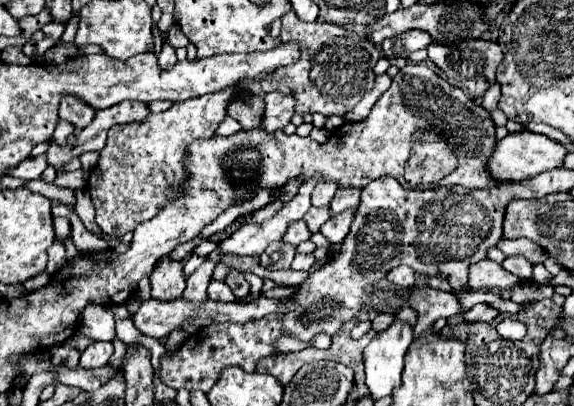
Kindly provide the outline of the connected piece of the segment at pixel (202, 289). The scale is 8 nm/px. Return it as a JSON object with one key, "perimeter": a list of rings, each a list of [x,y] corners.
{"perimeter":[[[210,260],[204,262],[202,266],[196,268],[196,272],[188,278],[186,282],[186,290],[184,290],[184,298],[190,300],[190,302],[204,302],[208,298],[206,294],[206,288],[210,284],[210,276],[212,276],[212,270],[214,270],[216,264],[212,264]]]}

